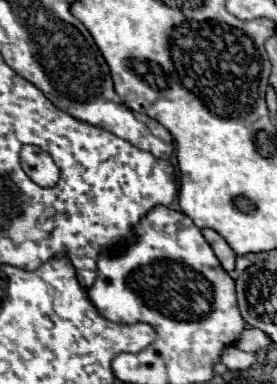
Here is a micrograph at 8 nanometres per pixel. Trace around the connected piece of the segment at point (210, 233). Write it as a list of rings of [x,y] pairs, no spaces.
[[[204,228],[202,234],[204,234],[204,238],[208,240],[208,244],[212,246],[214,254],[216,254],[216,258],[220,260],[220,264],[224,266],[224,270],[226,270],[226,272],[232,272],[232,270],[236,268],[236,266],[234,266],[236,254],[234,254],[234,250],[228,246],[228,242],[226,242],[218,232],[214,232],[214,230],[210,230],[210,228]]]

